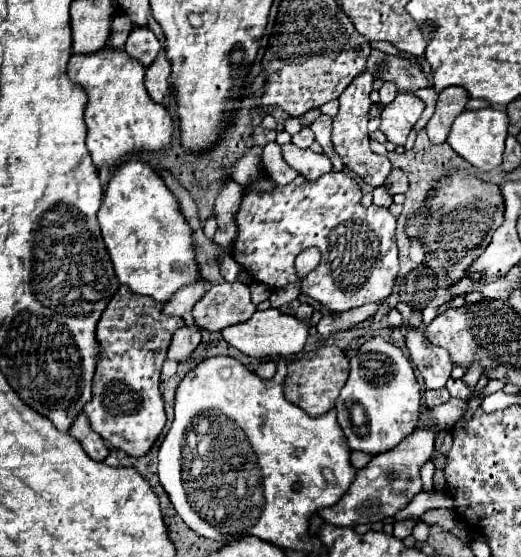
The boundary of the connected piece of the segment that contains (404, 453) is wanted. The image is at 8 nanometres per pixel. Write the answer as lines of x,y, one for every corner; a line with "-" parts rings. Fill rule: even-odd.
450,399
444,405
422,411
416,433
412,433
392,451
372,457
370,463
356,473
356,479
352,481
352,487
346,491
346,495
342,495
342,499
336,505
320,511
320,517
336,527
356,527
362,523
376,523
376,521
396,515
400,509
404,509
412,501
416,493
422,491
422,481
420,481
418,471
432,457
434,439
436,439
436,431
428,429
426,421
434,419
438,423
438,429
452,429
452,425
466,413
466,409
468,409
468,401
-
366,473
374,473
374,477
370,479

